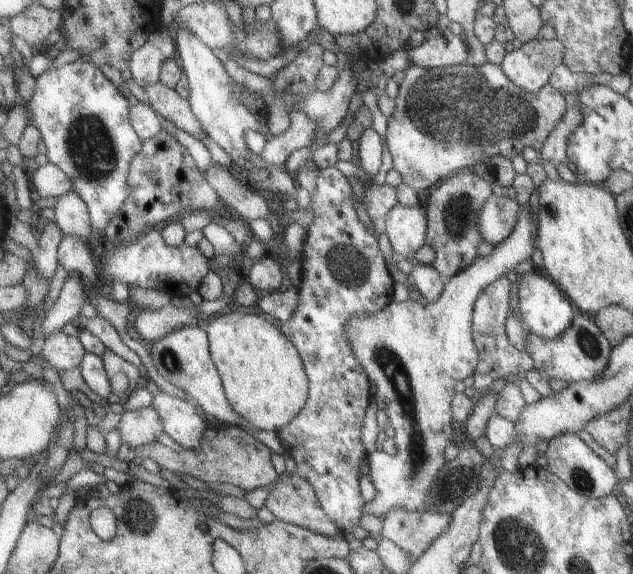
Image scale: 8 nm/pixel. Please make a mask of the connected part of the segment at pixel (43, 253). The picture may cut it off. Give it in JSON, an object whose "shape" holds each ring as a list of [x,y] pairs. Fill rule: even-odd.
{"shape":[[[44,220],[40,230],[38,230],[39,246],[35,250],[38,271],[50,282],[60,261],[60,246],[63,242],[65,233],[56,221]]]}

